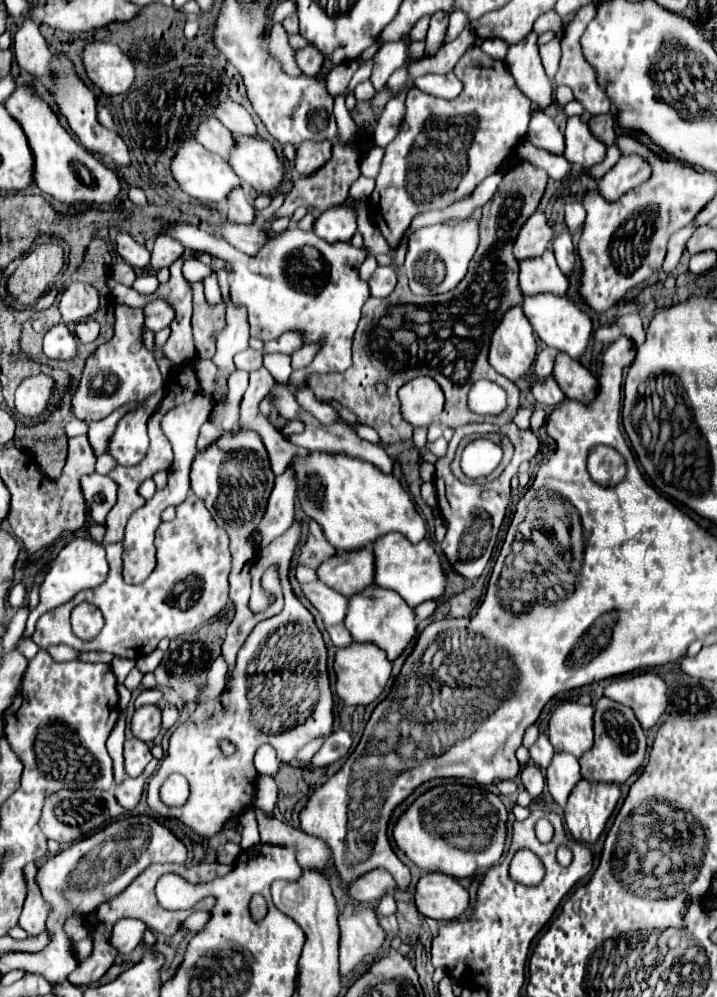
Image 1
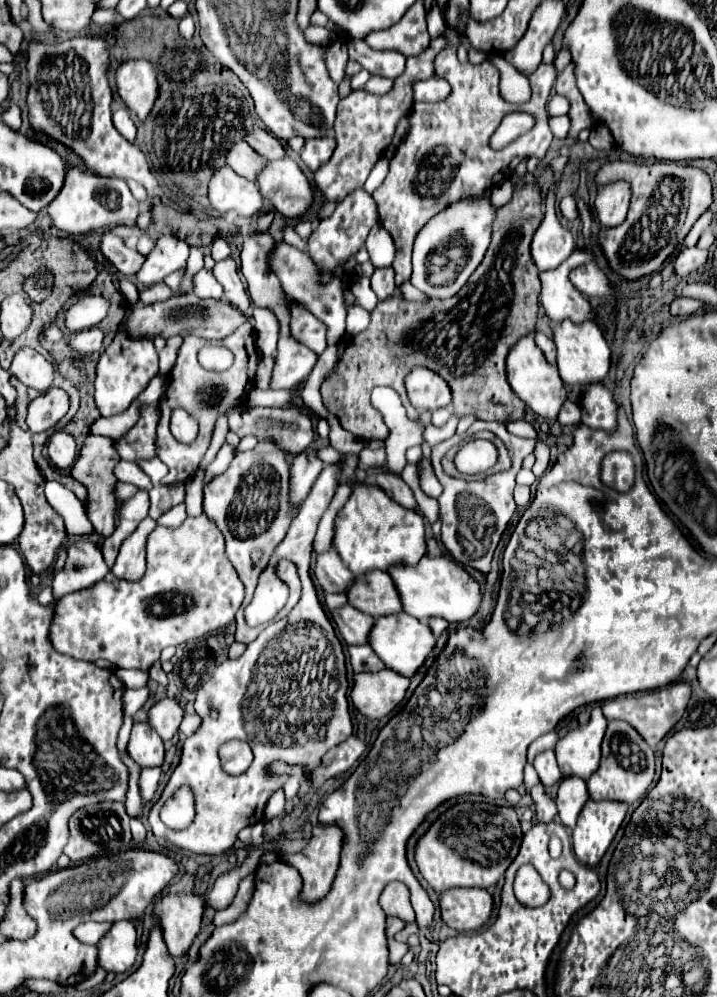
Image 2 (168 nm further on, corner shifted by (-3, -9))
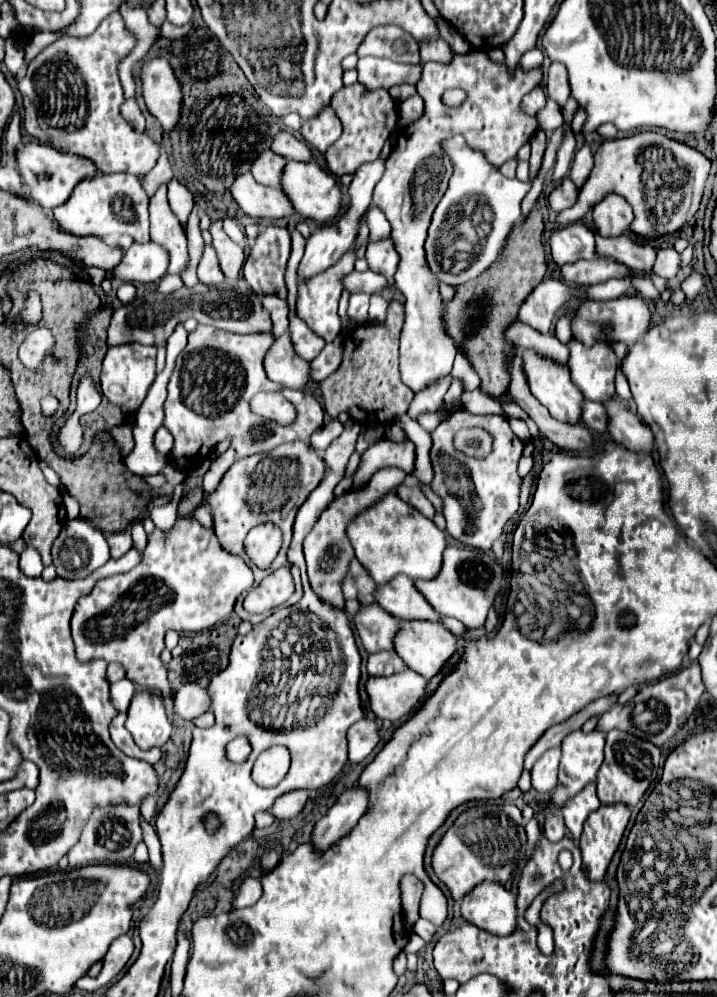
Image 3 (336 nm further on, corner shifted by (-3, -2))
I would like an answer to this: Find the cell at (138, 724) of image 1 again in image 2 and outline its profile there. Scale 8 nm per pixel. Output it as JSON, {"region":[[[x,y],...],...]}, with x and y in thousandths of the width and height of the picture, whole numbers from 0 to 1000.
{"region":[[[225,701],[208,713],[208,725],[227,743],[236,743],[247,737],[255,719],[258,719],[258,709],[244,701]]]}

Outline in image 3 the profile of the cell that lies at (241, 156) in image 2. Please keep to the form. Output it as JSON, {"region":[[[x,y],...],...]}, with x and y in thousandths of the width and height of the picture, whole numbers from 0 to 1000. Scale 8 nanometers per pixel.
{"region":[[[364,150],[358,154],[358,158],[350,162],[350,175],[361,185],[370,187],[384,187],[389,189],[389,175],[395,173],[400,160],[395,160],[395,156],[372,150]]]}

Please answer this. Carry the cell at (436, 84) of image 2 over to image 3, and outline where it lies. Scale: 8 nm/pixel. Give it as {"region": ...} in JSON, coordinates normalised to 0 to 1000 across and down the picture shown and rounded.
{"region":[[[501,58],[501,82],[512,88],[545,88],[551,84],[582,84],[587,80],[587,64],[559,64],[534,58]]]}

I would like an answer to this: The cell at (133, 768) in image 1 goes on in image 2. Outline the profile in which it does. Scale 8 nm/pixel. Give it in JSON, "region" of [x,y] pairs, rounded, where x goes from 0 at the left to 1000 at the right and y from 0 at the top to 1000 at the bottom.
{"region":[[[205,723],[185,727],[177,753],[183,761],[197,769],[225,767],[230,759],[227,741],[216,735],[216,731],[211,731],[211,727],[205,727]]]}

